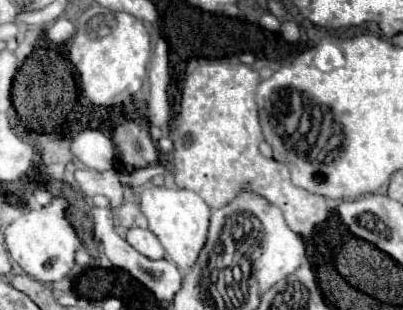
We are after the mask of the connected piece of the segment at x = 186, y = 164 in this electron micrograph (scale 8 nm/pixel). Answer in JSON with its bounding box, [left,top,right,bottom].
[172,63,328,235]

